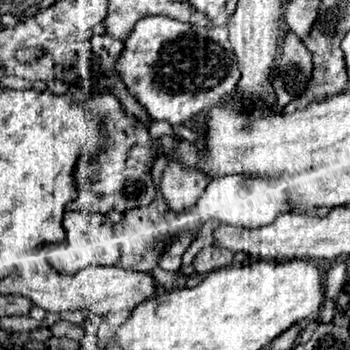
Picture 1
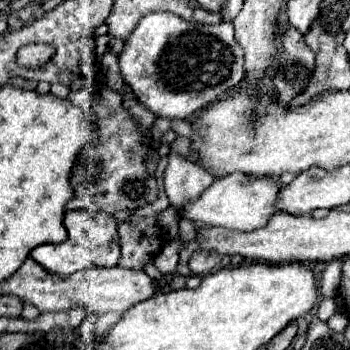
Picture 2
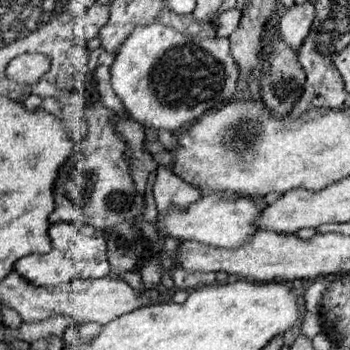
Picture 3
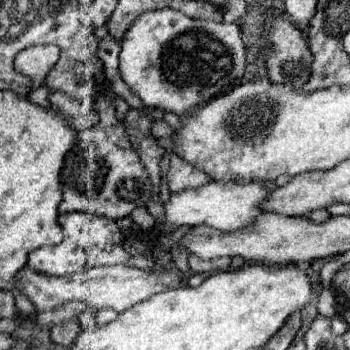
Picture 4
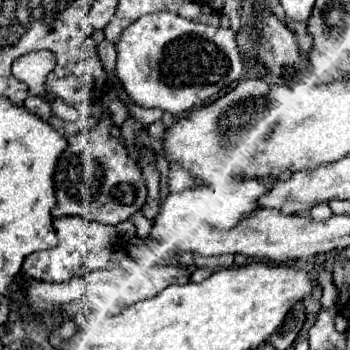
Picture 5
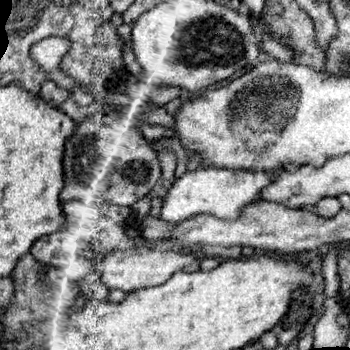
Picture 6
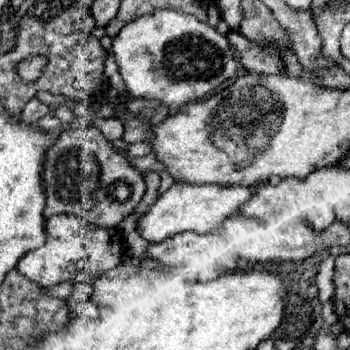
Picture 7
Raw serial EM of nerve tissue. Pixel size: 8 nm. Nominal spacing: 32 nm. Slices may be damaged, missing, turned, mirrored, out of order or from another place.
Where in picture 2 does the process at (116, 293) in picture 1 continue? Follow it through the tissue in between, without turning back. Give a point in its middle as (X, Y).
(100, 290)

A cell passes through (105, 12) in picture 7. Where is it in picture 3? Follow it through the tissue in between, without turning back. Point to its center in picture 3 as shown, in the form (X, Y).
(96, 18)

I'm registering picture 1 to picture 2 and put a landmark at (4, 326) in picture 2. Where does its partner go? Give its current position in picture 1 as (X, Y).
(8, 325)

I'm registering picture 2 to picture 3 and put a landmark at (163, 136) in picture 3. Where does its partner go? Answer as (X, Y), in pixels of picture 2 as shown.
(173, 122)

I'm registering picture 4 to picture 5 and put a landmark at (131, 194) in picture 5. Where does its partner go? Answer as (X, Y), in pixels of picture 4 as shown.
(134, 190)

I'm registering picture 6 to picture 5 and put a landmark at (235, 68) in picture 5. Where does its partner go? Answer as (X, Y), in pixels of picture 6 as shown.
(253, 51)

